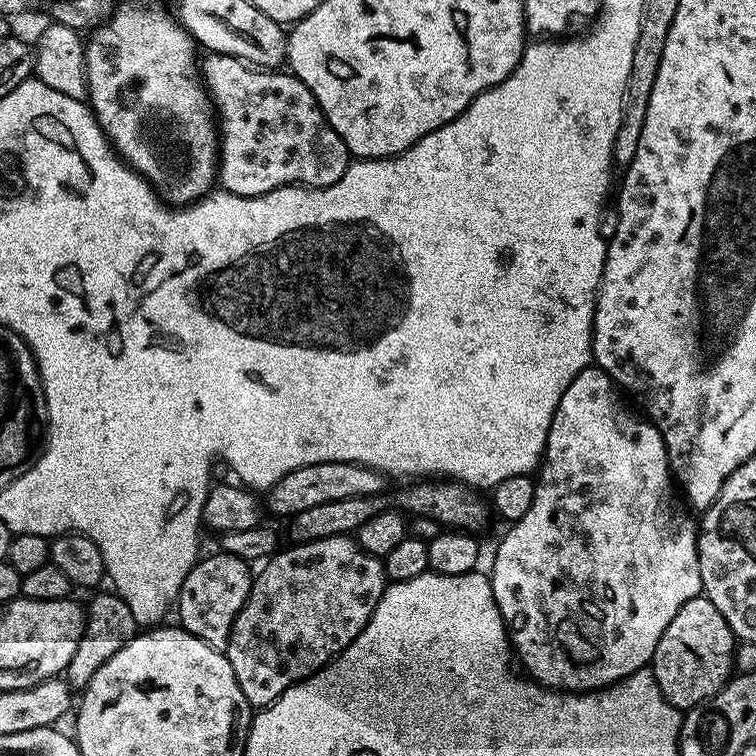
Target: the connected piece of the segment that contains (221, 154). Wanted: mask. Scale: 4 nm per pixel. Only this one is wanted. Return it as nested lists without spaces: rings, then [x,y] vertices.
[[[208,52],[205,57],[202,83],[218,117],[218,184],[223,191],[235,196],[261,196],[275,188],[325,188],[342,178],[350,163],[346,142],[330,126],[314,94],[297,76],[284,70],[257,70],[243,60],[217,52]]]

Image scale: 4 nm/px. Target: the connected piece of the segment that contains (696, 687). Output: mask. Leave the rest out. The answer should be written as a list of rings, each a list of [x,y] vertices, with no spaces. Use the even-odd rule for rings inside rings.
[[[701,594],[686,602],[686,606],[682,606],[682,610],[674,614],[674,622],[670,622],[662,638],[658,638],[650,671],[665,698],[675,708],[687,710],[708,700],[728,683],[734,672],[732,655],[735,654],[736,647],[738,641],[726,618],[718,614],[718,606],[714,606],[714,602]]]

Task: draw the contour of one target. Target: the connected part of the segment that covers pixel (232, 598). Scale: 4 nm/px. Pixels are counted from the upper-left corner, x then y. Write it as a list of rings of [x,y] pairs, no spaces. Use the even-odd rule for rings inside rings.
[[[221,550],[214,552],[213,556],[197,559],[190,574],[186,574],[186,582],[182,582],[182,590],[176,596],[174,612],[180,615],[179,627],[194,634],[194,638],[202,638],[211,648],[224,650],[228,647],[234,618],[248,600],[254,572],[248,569],[249,561]]]

